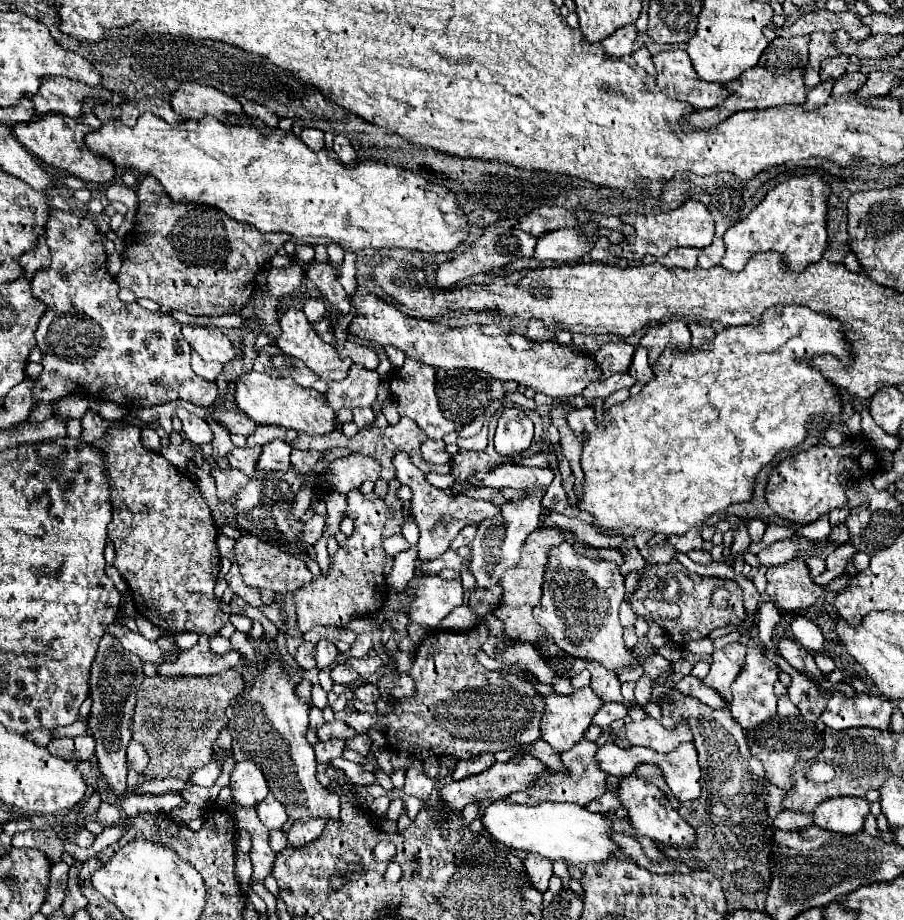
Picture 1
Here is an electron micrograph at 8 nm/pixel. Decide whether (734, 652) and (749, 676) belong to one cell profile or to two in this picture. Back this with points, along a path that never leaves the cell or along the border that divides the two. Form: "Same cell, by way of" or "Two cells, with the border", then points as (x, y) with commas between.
Two cells, with the border (728, 705), (733, 699), (731, 686), (742, 670), (747, 646)

